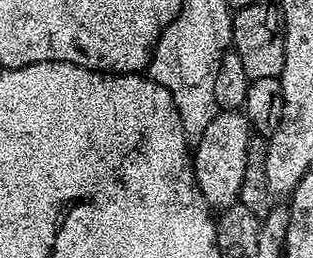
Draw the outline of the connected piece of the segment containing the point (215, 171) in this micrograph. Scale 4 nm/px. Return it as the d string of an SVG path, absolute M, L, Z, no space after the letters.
M222 109L214 113L202 126L205 127L201 130L197 150L195 146L191 154L193 181L197 183L197 191L201 193L201 199L206 206L224 208L236 203L241 192L247 164L247 148L251 137L249 119L236 109Z

